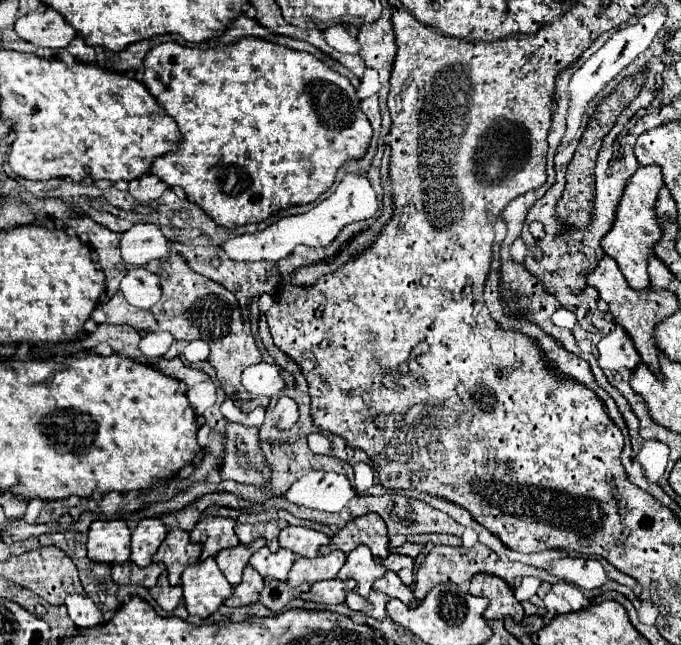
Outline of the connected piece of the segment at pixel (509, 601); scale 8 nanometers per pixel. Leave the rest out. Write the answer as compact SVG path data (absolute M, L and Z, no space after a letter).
M475 574L471 578L469 586L471 594L485 596L489 600L489 606L485 610L485 618L505 618L511 616L513 620L523 620L525 612L523 606L517 602L513 590L507 586L505 580L499 580L491 574Z

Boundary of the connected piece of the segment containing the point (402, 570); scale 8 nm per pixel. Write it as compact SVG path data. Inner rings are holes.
M389 554L385 560L381 560L381 564L387 570L397 572L397 576L401 578L403 584L411 584L413 582L413 558L411 556L403 556L403 554Z

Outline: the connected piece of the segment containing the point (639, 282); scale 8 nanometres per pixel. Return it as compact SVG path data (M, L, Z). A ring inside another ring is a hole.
M639 166L625 184L611 230L601 240L601 248L605 250L605 254L619 264L623 276L635 290L643 290L649 286L647 256L653 254L653 244L661 236L657 216L655 216L655 200L661 186L663 186L663 178L657 166Z

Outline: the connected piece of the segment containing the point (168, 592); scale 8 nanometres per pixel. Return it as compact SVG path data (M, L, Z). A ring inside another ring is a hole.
M163 572L155 584L155 588L151 588L151 596L153 600L167 612L171 612L173 608L177 608L183 600L183 590L181 586L171 586L167 580L167 574Z

